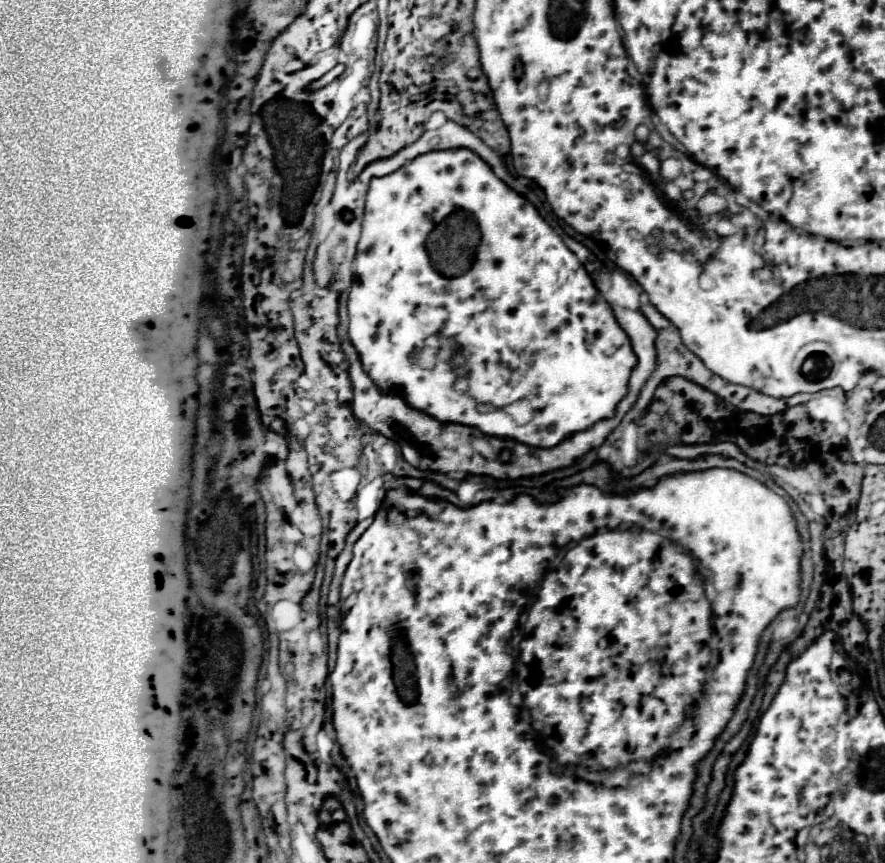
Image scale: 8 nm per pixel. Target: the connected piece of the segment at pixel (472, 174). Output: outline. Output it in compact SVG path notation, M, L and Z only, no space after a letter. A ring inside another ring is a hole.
M470 149L432 151L432 153L412 159L408 165L400 167L398 171L390 175L376 177L370 181L370 191L366 197L366 213L364 213L364 223L362 223L362 237L360 237L358 253L354 259L354 283L352 283L350 297L348 297L348 315L350 315L348 335L360 353L362 367L382 391L400 389L402 397L412 407L432 415L438 421L474 425L484 435L510 437L510 439L516 439L532 447L554 447L562 439L570 437L572 433L584 431L600 419L612 417L616 411L616 403L628 391L628 377L636 365L636 355L632 353L626 333L620 329L620 325L616 325L610 305L602 299L600 291L594 287L584 265L564 245L564 241L552 231L552 227L538 215L536 207L528 199L518 195L514 189L510 189L504 181L500 181L494 175L494 171ZM458 209L464 209L464 217L466 217L462 239L468 245L468 251L464 245L462 247L464 255L460 261L462 267L438 267L434 265L434 259L430 257L426 249L426 239L444 217L448 217L450 213ZM442 335L448 337L448 341L452 343L452 351L446 351L440 359L438 355L434 357L430 349L424 349L424 347L436 347L436 339ZM518 399L528 399L534 409L534 419L528 421L526 425L518 425L508 413L504 413L504 409L512 401L518 401Z

